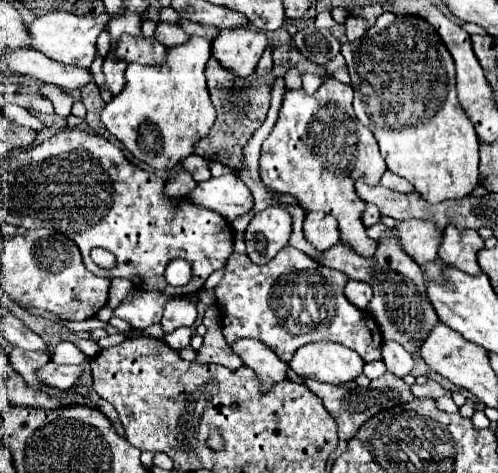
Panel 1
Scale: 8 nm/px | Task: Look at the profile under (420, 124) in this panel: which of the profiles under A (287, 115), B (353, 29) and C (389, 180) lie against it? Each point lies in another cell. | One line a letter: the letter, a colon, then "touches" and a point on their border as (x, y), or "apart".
A: touches (367, 127)
B: touches (358, 38)
C: touches (402, 177)

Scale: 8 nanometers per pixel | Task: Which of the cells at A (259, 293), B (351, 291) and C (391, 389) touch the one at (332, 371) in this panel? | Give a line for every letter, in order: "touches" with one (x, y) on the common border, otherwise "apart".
A: touches (333, 342)
B: apart
C: touches (324, 382)

